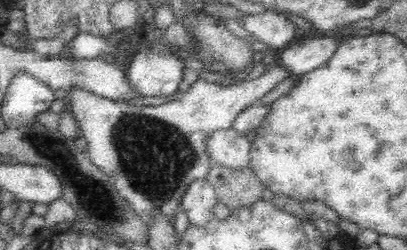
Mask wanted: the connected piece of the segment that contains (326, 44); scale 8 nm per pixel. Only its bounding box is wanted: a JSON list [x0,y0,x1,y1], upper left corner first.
[277,34,339,75]

